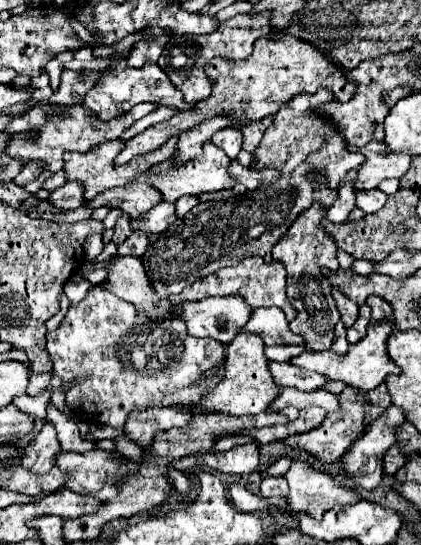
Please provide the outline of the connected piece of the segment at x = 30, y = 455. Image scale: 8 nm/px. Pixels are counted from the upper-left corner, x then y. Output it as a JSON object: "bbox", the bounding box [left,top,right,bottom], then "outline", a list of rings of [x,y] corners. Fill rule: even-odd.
{"bbox":[23,423,61,475],"outline":[[[47,423],[27,445],[25,457],[23,457],[23,467],[27,471],[33,471],[35,475],[45,475],[49,467],[55,465],[55,457],[61,451],[55,427]]]}

